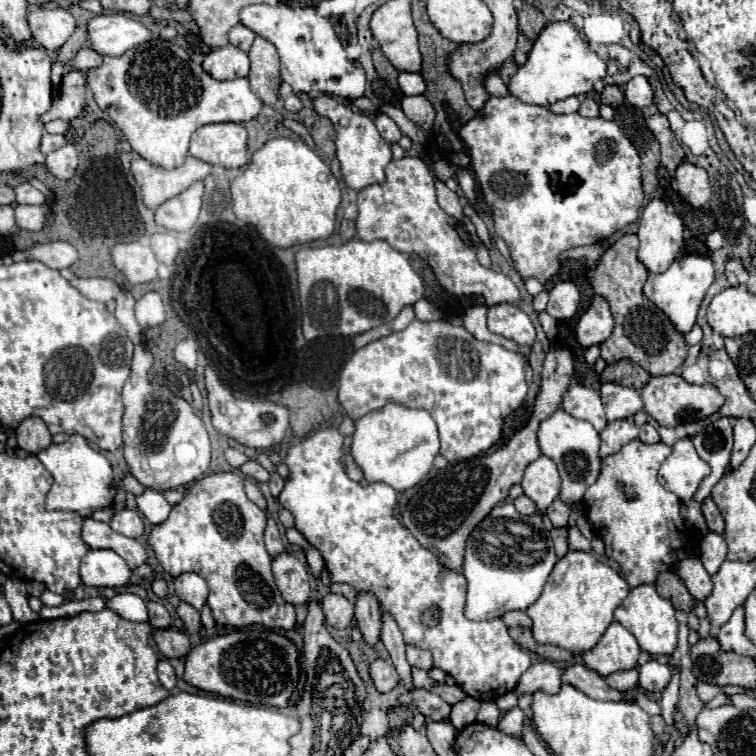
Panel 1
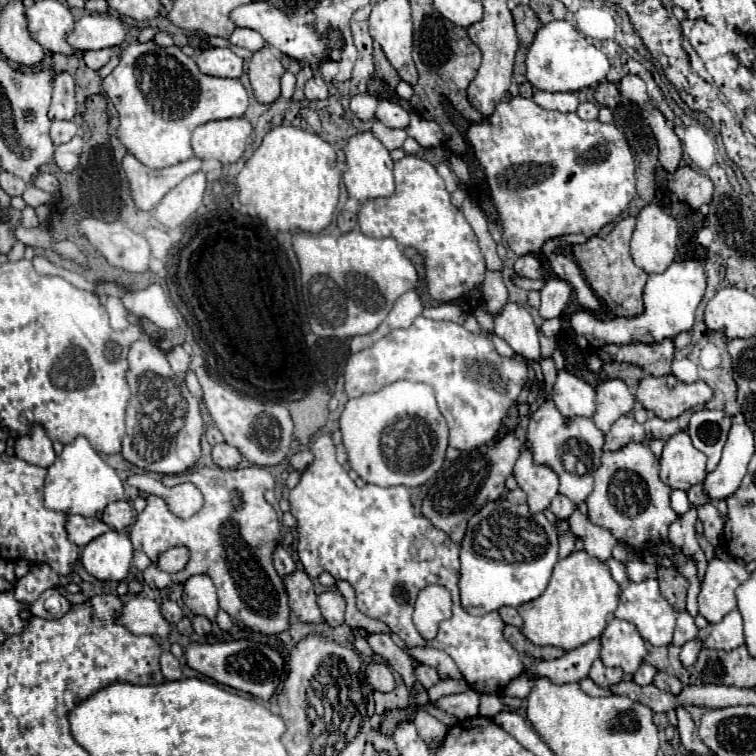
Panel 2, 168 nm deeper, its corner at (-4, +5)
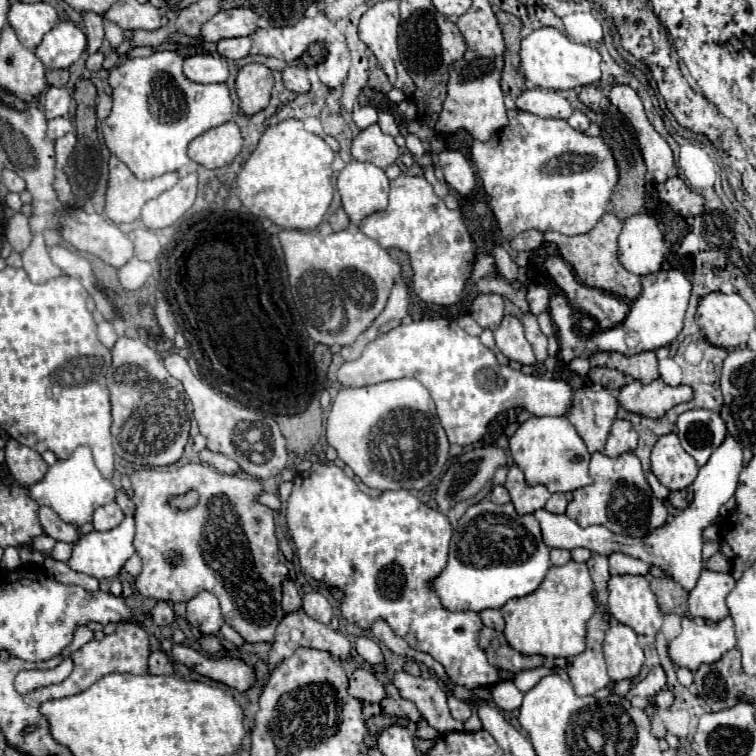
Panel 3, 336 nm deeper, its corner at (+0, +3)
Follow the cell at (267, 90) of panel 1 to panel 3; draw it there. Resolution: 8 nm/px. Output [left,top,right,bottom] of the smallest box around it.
[236,64,274,116]

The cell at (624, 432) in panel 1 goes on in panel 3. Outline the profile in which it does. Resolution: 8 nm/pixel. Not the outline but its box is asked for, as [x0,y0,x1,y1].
[604,420,638,458]

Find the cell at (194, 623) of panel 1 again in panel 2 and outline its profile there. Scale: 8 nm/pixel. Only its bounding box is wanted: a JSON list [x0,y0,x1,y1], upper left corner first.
[192,616,212,636]

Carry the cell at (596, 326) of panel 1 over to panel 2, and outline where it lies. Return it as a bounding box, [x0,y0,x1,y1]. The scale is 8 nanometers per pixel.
[570,260,706,348]

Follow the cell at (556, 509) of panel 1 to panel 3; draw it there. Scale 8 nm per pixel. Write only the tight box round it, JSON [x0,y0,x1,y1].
[544,494,568,514]

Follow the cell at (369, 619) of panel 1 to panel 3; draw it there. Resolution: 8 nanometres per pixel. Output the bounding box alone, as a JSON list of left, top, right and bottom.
[392,672,464,734]

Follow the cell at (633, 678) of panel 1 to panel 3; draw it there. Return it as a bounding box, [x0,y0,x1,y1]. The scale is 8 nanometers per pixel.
[564,606,612,696]

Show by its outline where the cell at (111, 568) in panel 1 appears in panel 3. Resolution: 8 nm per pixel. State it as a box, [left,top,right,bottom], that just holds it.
[68,516,134,580]

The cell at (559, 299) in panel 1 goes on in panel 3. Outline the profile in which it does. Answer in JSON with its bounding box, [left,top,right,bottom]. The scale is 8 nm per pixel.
[526,284,550,316]

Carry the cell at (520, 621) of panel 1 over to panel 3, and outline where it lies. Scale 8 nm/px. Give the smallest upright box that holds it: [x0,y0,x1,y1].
[480,610,506,630]

